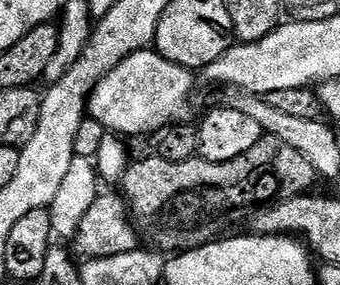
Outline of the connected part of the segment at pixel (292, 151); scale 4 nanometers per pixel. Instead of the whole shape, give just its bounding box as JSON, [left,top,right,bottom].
[121,134,317,256]

